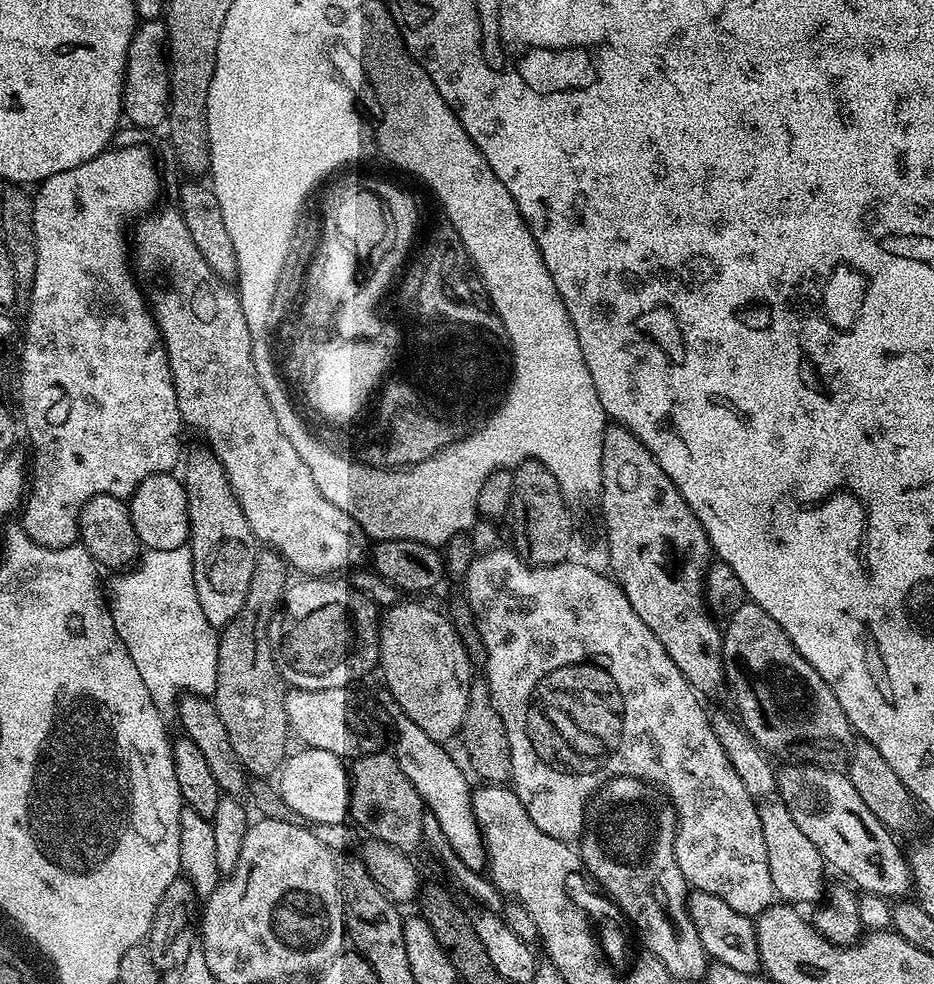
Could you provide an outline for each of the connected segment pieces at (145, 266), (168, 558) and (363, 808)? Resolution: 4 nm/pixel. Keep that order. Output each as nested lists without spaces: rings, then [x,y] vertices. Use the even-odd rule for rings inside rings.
[[[157,207],[139,217],[135,228],[134,275],[164,339],[180,419],[194,431],[204,432],[207,447],[222,462],[226,478],[230,478],[230,486],[238,498],[238,506],[242,506],[242,514],[246,514],[246,522],[250,522],[250,530],[257,541],[271,551],[279,552],[295,571],[297,568],[308,578],[328,578],[336,574],[332,572],[347,573],[359,569],[370,552],[369,537],[346,510],[338,510],[338,506],[318,490],[310,466],[302,462],[290,438],[282,434],[282,426],[278,426],[278,418],[274,418],[274,410],[254,370],[250,330],[246,330],[246,317],[242,314],[235,287],[220,280],[218,274],[210,270],[206,258],[202,258],[198,246],[194,246],[194,238],[190,238],[182,214],[175,207]]]
[[[191,547],[147,550],[134,566],[109,576],[106,599],[114,630],[118,630],[122,646],[130,650],[150,698],[161,710],[172,710],[182,694],[211,697],[218,678],[220,638],[198,606]]]
[[[387,751],[371,752],[368,756],[357,756],[350,764],[350,779],[352,782],[352,806],[350,809],[351,819],[355,827],[361,833],[369,832],[367,835],[374,840],[381,840],[405,854],[412,854],[412,851],[419,846],[420,840],[425,839],[424,821],[426,819],[426,809],[424,799],[414,790],[410,778],[402,774],[402,770],[396,765],[395,755]]]

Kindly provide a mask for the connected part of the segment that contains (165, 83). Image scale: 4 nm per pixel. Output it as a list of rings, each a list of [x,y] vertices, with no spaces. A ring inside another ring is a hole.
[[[163,19],[140,20],[130,38],[130,50],[124,71],[123,119],[133,128],[156,128],[168,119],[170,78],[168,77],[168,30]]]

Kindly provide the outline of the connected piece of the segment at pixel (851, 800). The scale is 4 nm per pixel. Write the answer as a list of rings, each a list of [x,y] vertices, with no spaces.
[[[788,762],[781,768],[784,769],[776,772],[776,788],[782,794],[782,802],[786,802],[786,810],[790,810],[790,818],[798,822],[798,830],[802,830],[802,834],[806,834],[806,838],[810,838],[810,842],[818,846],[818,854],[822,854],[825,865],[829,869],[837,868],[845,876],[841,877],[855,885],[861,893],[881,898],[907,897],[904,895],[909,895],[912,875],[908,869],[905,849],[900,849],[896,845],[897,837],[889,832],[886,826],[882,826],[882,822],[874,818],[874,814],[870,814],[866,802],[858,798],[858,790],[854,790],[847,775],[840,770],[819,768],[816,764],[799,762]]]

